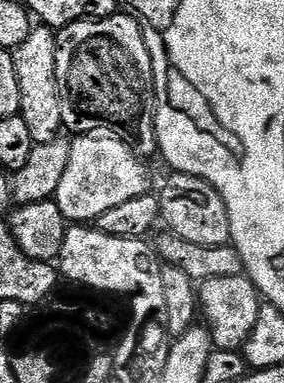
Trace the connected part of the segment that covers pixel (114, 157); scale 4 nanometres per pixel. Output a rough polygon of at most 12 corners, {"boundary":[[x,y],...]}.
{"boundary":[[106,133],[72,138],[53,201],[72,224],[148,194],[144,160]]}

